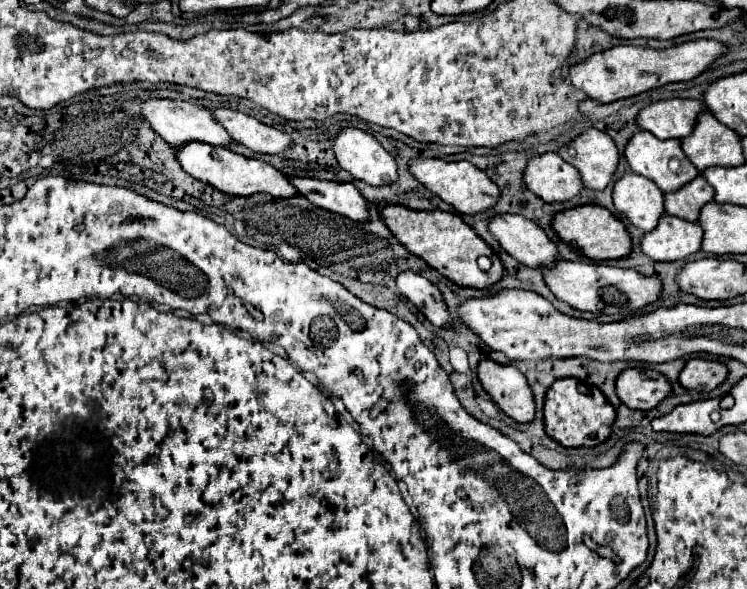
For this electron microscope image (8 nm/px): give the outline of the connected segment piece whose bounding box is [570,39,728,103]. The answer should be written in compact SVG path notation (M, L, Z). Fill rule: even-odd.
M698 39L688 41L676 47L670 47L666 51L650 49L650 47L612 47L602 53L594 53L586 61L574 65L570 69L572 85L580 91L584 91L590 99L596 99L600 103L612 103L618 99L634 97L638 93L644 93L652 87L660 87L674 81L690 81L698 77L702 71L706 71L720 55L724 55L728 47L720 41L712 39Z

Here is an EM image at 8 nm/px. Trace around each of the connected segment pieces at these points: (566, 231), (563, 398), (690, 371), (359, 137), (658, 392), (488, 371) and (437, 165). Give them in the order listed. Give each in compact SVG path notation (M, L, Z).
M582 205L574 207L570 211L558 213L554 217L554 229L574 249L578 249L582 255L594 261L608 261L608 259L622 259L632 253L632 239L626 231L626 225L612 215L608 209L600 205Z
M558 379L546 393L544 419L546 433L564 447L594 447L610 439L616 409L608 403L598 387L590 387L580 379Z
M690 359L686 367L680 373L680 383L686 389L696 389L702 393L708 393L722 385L728 379L728 367L720 361L708 361L708 359Z
M346 127L334 141L334 153L342 169L354 179L380 187L398 179L398 165L394 157L380 145L380 141L356 127Z
M626 369L616 381L618 397L630 409L650 411L672 393L672 383L652 369Z
M484 359L478 365L478 379L486 393L508 417L518 423L530 423L534 419L534 393L526 377L514 365L500 365Z
M420 157L420 159L410 163L410 171L426 189L436 193L446 203L450 203L458 213L476 215L476 213L482 213L482 211L494 207L500 199L498 185L484 171L480 171L478 167L474 167L468 161L448 163L448 161L442 161L442 159L424 159L424 157Z

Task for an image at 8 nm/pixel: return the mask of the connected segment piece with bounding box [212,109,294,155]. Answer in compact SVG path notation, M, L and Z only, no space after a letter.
M214 109L212 113L228 129L228 133L236 143L242 143L256 153L282 155L294 143L288 133L274 129L266 123L260 123L252 115L234 109Z

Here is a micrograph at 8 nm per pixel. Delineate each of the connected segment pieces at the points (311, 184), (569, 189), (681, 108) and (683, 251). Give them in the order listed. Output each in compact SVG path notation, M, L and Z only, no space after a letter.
M292 179L294 187L298 187L300 195L304 195L310 203L316 203L322 209L344 215L352 221L368 221L368 205L362 193L352 183L336 183L336 181L320 181L320 179Z
M558 153L534 157L524 171L524 183L546 203L568 201L584 189L580 171L566 163Z
M666 99L644 107L638 115L638 125L658 139L684 139L692 135L704 101L696 99Z
M664 215L656 231L642 239L642 251L656 261L678 261L700 251L704 229L700 223L690 223L680 217Z

